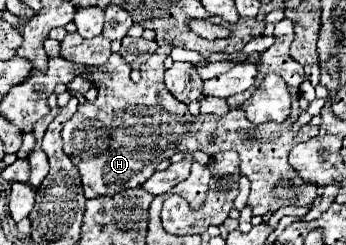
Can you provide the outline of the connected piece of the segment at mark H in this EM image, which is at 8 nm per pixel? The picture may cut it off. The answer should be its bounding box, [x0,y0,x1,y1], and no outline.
[66,18,318,216]

